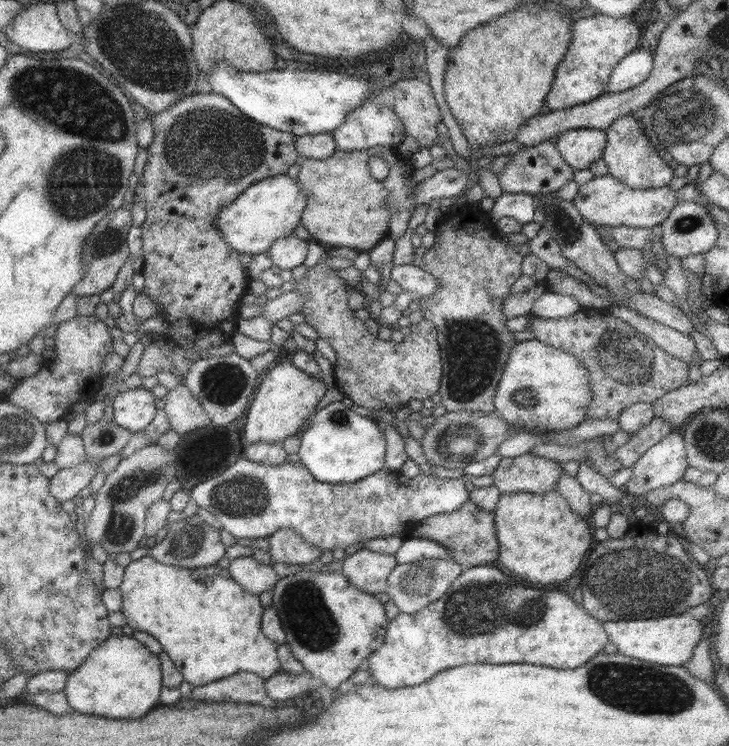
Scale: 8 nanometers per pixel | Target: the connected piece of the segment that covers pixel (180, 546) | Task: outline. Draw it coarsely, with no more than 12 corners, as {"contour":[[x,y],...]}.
{"contour":[[198,514],[168,525],[158,562],[216,565],[226,547]]}

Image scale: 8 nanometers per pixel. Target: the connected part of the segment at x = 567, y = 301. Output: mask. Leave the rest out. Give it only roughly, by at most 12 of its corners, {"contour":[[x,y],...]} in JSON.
{"contour":[[549,291],[530,315],[566,318],[581,307],[575,298]]}

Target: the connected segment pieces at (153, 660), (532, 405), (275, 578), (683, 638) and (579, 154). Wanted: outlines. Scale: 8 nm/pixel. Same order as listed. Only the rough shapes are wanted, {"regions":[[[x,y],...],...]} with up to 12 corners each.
{"regions":[[[111,635],[70,673],[71,708],[140,718],[161,702],[159,655]],[[531,339],[514,345],[494,408],[515,428],[586,419],[584,362]],[[252,555],[234,559],[228,570],[257,595],[273,589],[279,574]],[[690,612],[603,621],[618,653],[684,667],[704,638]],[[580,128],[556,138],[558,154],[574,170],[601,160],[607,131]]]}

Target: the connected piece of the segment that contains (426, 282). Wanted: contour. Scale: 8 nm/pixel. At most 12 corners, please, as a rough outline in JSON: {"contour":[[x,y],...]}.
{"contour":[[410,264],[394,265],[391,278],[415,298],[439,287],[432,275]]}

